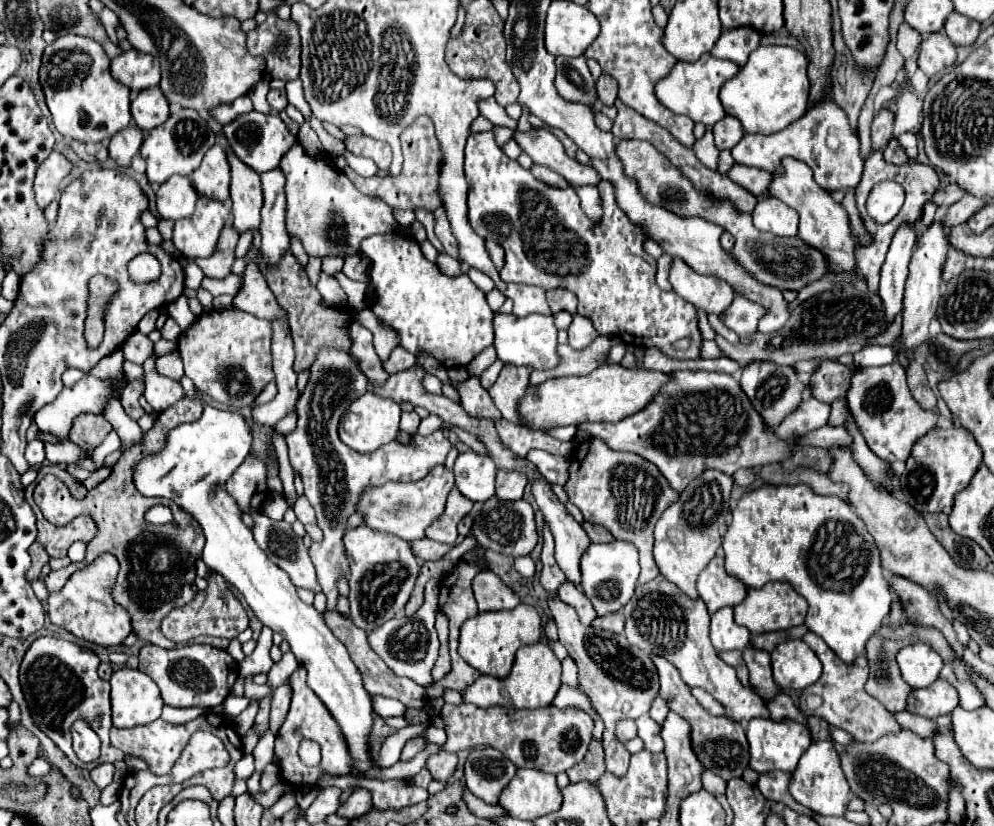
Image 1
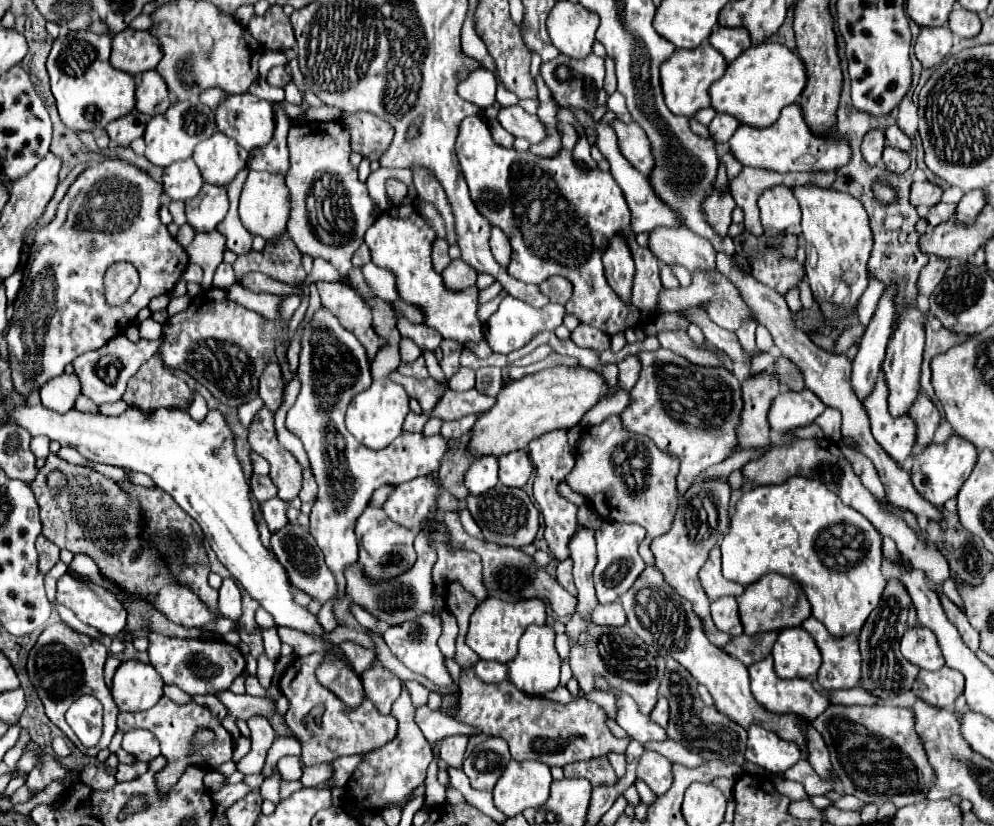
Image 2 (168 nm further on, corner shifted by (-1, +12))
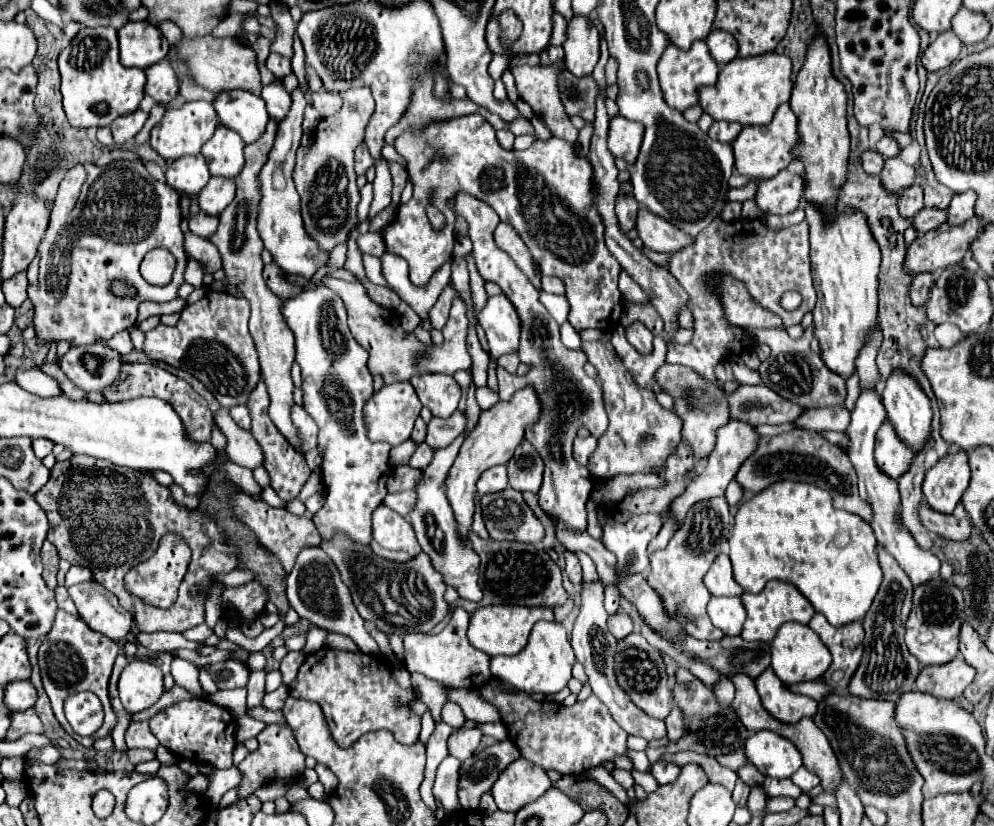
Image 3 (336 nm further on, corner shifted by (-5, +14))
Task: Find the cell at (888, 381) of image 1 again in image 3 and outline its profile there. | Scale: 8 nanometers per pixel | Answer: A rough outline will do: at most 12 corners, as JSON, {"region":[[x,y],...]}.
{"region":[[886,420],[876,436],[880,472],[898,480],[912,464],[912,452]]}

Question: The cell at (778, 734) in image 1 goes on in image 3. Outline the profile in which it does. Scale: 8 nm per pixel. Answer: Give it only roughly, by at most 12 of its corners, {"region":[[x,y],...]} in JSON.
{"region":[[754,732],[746,758],[772,778],[790,778],[802,754],[774,732]]}

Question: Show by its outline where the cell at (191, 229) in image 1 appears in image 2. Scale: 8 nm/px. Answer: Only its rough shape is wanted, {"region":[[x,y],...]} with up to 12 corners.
{"region":[[204,184],[186,202],[188,224],[212,232],[228,212],[224,186]]}

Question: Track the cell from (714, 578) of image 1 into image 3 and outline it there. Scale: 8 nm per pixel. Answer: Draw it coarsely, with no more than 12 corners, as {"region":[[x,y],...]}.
{"region":[[720,554],[704,576],[712,596],[742,596],[728,554]]}

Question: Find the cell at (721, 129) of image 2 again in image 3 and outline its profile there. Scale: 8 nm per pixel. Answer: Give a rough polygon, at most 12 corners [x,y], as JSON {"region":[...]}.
{"region":[[714,122],[708,136],[718,142],[734,142],[742,126]]}

